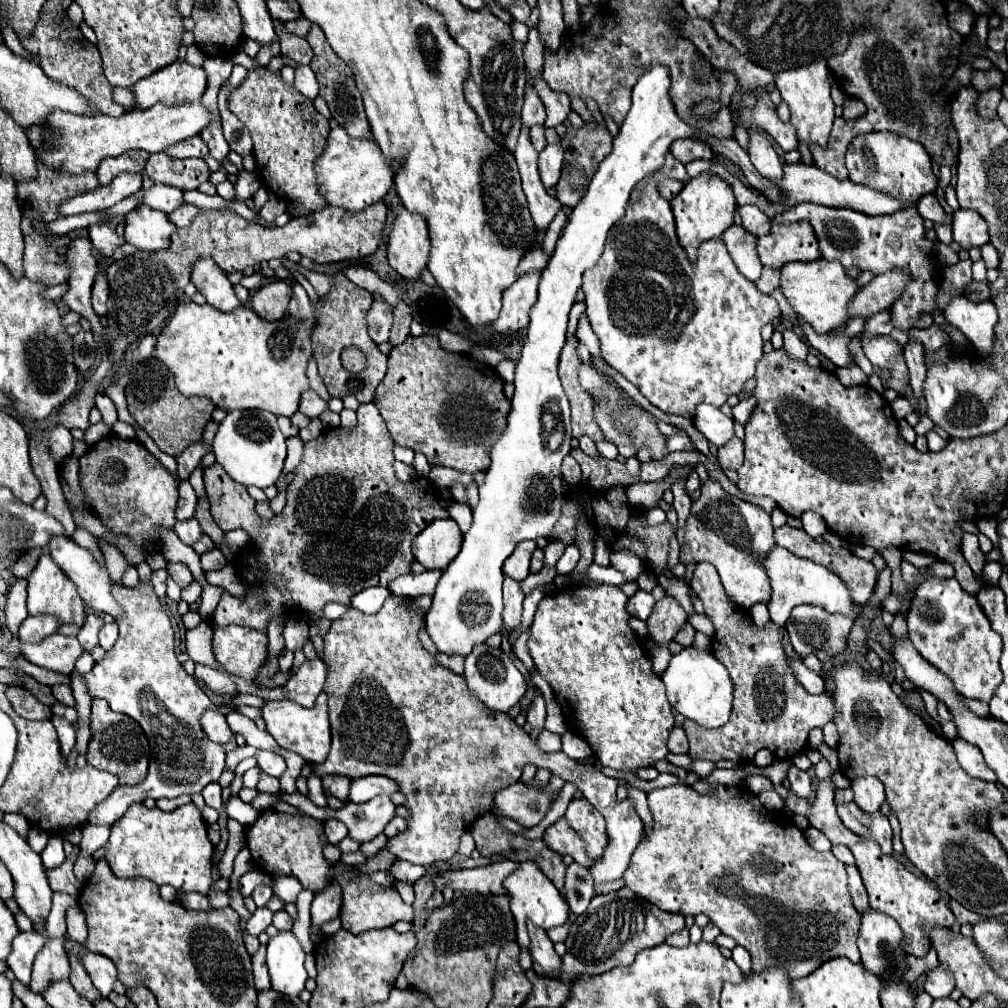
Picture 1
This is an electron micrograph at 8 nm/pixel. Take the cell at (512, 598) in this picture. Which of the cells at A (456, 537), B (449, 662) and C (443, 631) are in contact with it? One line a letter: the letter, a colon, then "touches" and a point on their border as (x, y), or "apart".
A: apart
B: apart
C: touches (502, 603)

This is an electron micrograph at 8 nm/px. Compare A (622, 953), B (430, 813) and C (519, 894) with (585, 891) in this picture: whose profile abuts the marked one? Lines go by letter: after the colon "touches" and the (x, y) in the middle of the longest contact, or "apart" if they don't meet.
A: touches (587, 907)
B: touches (592, 876)
C: touches (567, 904)

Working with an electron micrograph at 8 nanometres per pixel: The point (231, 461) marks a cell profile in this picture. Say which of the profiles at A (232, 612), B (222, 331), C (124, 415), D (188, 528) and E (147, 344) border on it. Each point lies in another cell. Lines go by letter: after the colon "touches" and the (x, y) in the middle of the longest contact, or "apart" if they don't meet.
A: touches (229, 475)
B: touches (254, 409)
C: apart
D: apart
E: apart

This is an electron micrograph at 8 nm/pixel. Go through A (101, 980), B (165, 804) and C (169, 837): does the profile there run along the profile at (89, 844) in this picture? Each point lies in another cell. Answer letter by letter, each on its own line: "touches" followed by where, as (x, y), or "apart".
A: apart
B: apart
C: touches (108, 836)

